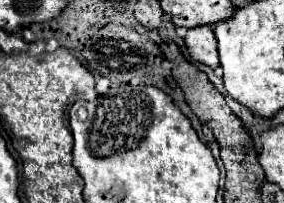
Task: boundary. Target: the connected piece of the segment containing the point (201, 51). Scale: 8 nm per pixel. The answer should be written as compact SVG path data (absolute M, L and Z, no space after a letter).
M199 27L199 29L191 29L187 31L187 37L185 37L185 45L187 45L187 51L189 55L211 67L211 69L217 69L219 67L219 55L217 55L217 41L215 41L215 33L213 29L209 27Z

